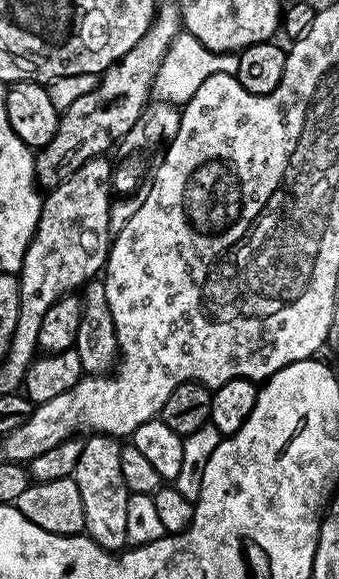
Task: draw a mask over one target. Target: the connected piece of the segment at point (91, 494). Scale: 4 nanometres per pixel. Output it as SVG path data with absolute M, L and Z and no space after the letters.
M91 434L88 439L83 442L81 460L77 460L73 475L77 488L81 488L81 504L85 507L85 533L101 548L119 552L128 545L126 528L131 498L121 477L121 442L109 434Z

